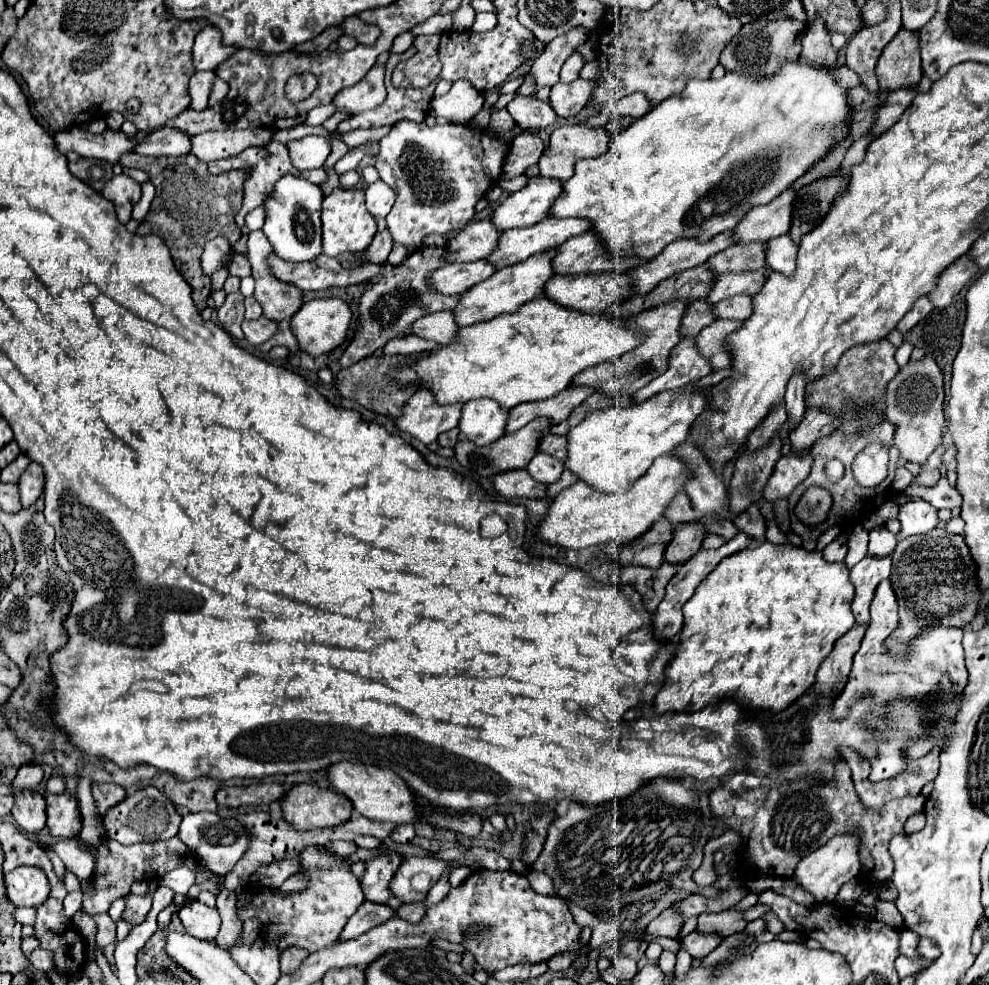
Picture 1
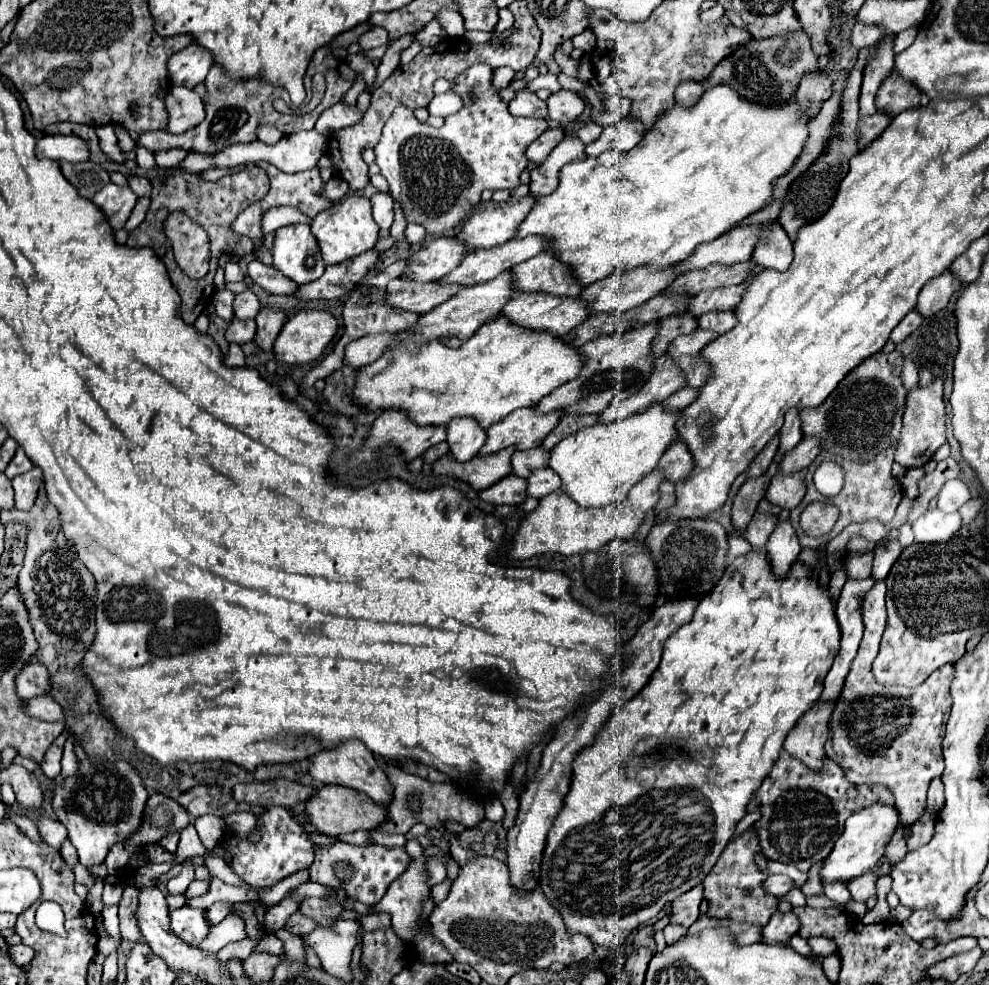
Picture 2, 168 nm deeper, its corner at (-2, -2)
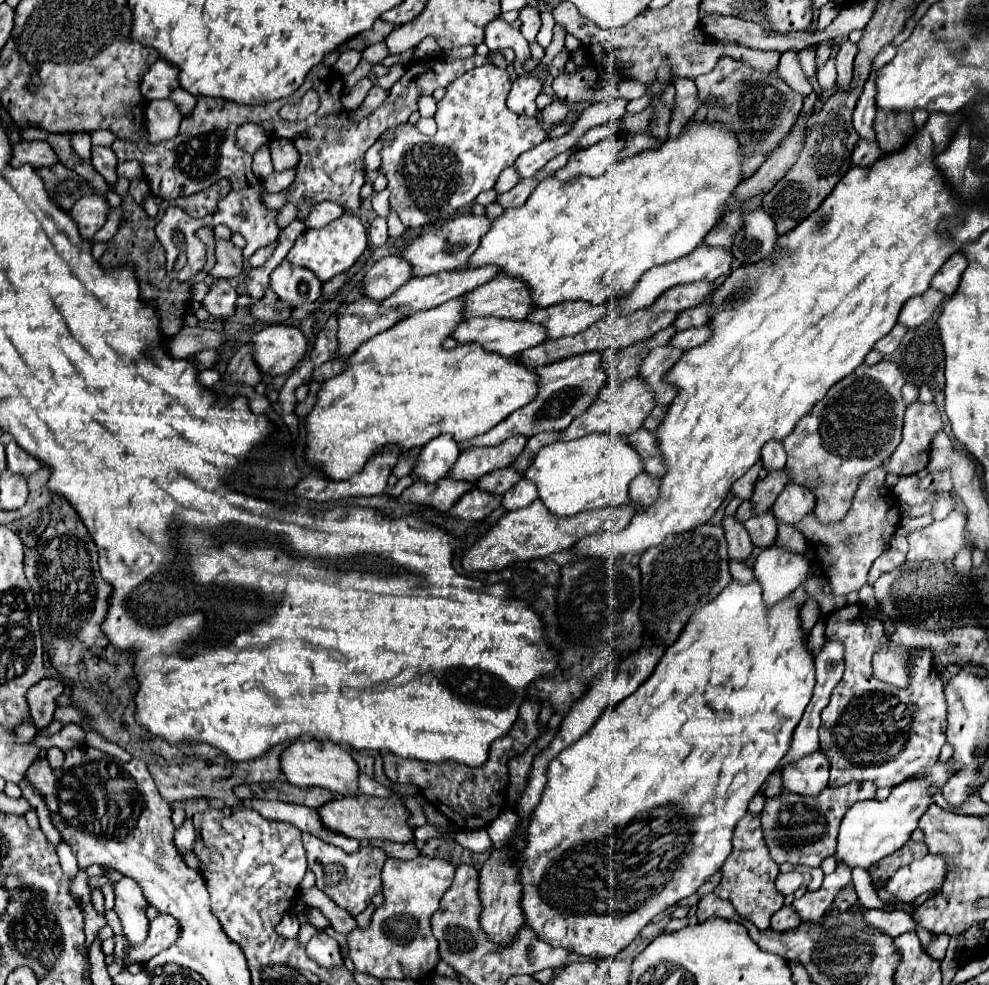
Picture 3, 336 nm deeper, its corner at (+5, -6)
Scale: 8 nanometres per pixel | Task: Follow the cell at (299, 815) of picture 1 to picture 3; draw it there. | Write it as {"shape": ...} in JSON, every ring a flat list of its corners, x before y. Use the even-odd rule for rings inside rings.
{"shape":[[335,797,317,809,321,823,329,831,337,831,345,837,353,837,357,841,363,839,387,839,397,843,413,841,413,829,407,825,407,811,403,803,395,797]]}

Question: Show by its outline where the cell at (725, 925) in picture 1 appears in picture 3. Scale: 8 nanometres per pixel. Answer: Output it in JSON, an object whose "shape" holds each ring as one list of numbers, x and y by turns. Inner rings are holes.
{"shape":[[747,813,741,823,737,823,733,831,733,851,729,859,721,867,721,881,715,887,715,895,719,899,727,899,737,909,739,917,753,921,759,929,769,929,771,915,783,907,783,895,777,893,773,881,779,873,779,865,769,857,769,849,765,847,761,835,759,817]]}

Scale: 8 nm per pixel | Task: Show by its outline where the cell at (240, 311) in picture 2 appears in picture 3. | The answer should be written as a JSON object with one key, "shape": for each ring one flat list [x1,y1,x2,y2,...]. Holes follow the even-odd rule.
{"shape":[[219,279,217,283,211,285,211,291,203,299,203,305,207,307,207,311,213,317,227,319,227,317,235,315,235,309,237,309,235,301,237,301,237,293,235,293,233,285,227,279]]}

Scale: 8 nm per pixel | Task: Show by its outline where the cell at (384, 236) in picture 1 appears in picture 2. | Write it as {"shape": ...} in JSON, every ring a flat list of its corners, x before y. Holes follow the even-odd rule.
{"shape":[[374,249,358,255,356,259,348,259,348,263,340,263,336,267,326,267,324,275,310,285,300,287,294,291,298,299,340,299,342,295,350,293,356,283,376,265,378,253]]}

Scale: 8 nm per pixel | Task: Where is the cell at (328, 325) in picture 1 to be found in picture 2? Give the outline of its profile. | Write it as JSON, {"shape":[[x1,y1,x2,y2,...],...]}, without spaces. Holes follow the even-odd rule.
{"shape":[[298,311,274,341,274,357,286,365,316,361,336,333,336,319,326,311]]}

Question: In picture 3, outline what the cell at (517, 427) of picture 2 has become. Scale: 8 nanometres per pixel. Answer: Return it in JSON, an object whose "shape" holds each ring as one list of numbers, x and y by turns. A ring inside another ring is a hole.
{"shape":[[513,435,507,441,493,447,467,447,461,451,449,475,463,481,477,481,485,473,511,465,525,449,527,439,529,437,525,435]]}

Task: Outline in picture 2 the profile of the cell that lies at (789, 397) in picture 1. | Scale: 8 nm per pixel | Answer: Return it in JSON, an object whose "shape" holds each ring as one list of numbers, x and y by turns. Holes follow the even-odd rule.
{"shape":[[790,409,786,413,784,425,780,429,780,451,788,453,792,451,798,443,802,441,802,431,800,431,800,413,796,409]]}

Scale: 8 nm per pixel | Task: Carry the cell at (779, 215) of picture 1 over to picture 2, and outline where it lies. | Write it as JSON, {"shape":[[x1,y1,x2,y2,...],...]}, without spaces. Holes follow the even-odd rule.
{"shape":[[762,225,734,227,732,231,720,235,720,239,700,245,688,259,680,261,676,267,680,267,680,273,686,273,694,269,704,269,714,263,720,265,744,263,750,259,752,247,760,239,760,235,762,235]]}

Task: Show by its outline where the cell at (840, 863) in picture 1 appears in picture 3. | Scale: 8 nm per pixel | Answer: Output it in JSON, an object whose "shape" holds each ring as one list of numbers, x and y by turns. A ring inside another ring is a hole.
{"shape":[[935,763,933,767,921,771,919,777,893,787,891,795,885,801,867,799,867,801,853,803,847,809,847,813,841,821,841,827,839,827,837,851,835,851,837,863,845,863,849,869,855,869,855,867,871,869,877,861,891,855,899,847,903,847,909,841,911,833,917,829,919,817,931,805,927,787,935,785,937,789,941,789,945,779,949,777,949,771,953,771,953,769,957,769,957,767,949,767,947,763]]}

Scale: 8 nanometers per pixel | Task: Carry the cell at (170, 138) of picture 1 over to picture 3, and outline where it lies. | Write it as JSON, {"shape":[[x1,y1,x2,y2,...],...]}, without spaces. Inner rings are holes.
{"shape":[[105,146,93,147,91,157,93,157,95,169,107,179,107,183,109,185,116,183,118,161,113,149]]}

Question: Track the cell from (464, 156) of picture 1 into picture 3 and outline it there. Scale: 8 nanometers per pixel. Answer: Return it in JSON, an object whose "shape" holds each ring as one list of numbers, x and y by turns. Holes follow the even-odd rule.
{"shape":[[495,65,475,67,447,85,443,103,437,103,437,113,435,113,437,133,433,137,425,137,411,123,401,123,393,127,395,137,389,139,379,151,381,155,379,169,387,179,387,189,391,191,389,197,391,209,399,215,405,227,419,229,453,217,461,207,471,205,479,193,495,189,501,171,515,165,521,153,537,147,541,141,547,139,547,131,539,125,537,119,517,115,507,109,505,99,509,89,511,83,505,69,499,69]]}

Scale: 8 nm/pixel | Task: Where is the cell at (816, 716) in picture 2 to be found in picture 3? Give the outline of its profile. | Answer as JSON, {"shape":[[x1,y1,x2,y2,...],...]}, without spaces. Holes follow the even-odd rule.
{"shape":[[817,749,809,755,803,755,797,761,787,763,781,769,783,787,787,787,793,793,803,795,817,795,817,791,827,787,829,781,829,761,827,755]]}

